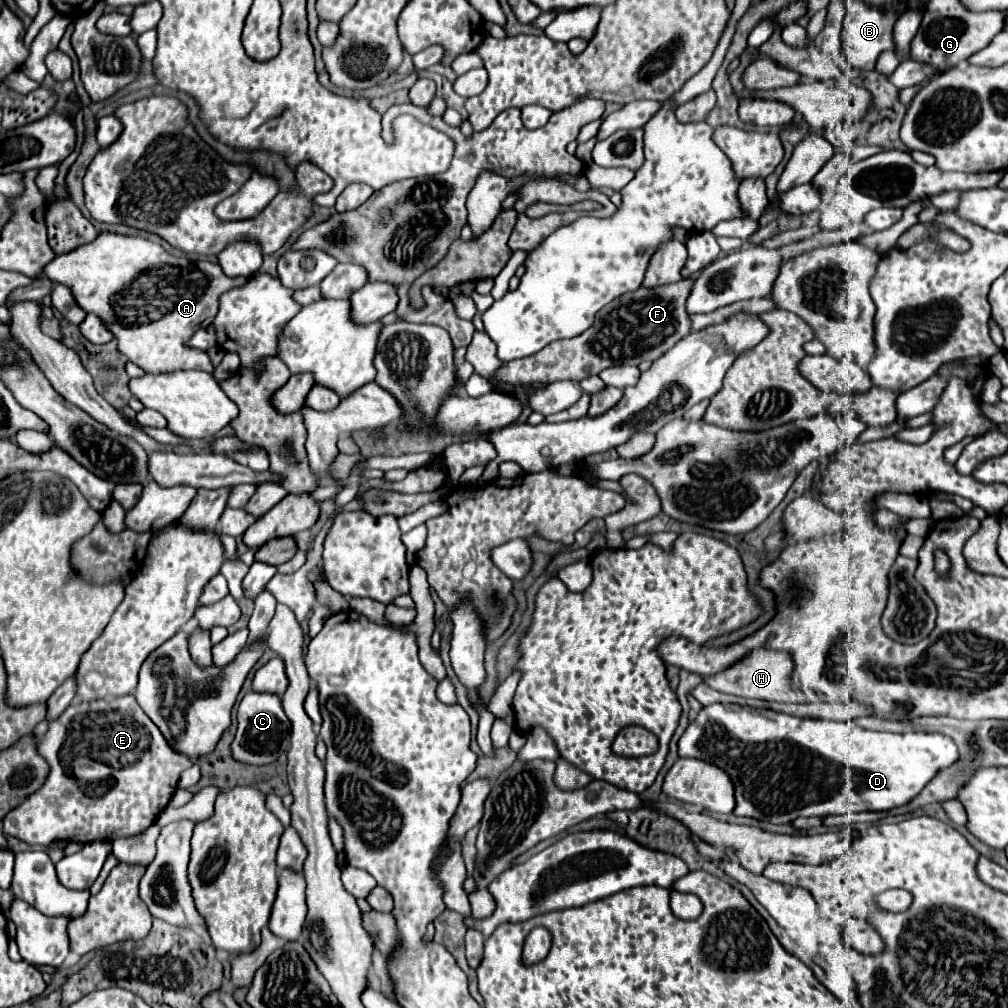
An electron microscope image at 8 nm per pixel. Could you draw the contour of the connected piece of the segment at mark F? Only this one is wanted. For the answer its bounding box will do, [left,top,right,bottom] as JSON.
[493,279,693,385]

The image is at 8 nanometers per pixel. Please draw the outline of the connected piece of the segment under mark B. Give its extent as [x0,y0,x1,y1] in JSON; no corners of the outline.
[843,1,897,69]

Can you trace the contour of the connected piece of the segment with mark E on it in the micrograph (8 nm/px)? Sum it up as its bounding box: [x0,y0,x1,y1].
[3,695,193,845]

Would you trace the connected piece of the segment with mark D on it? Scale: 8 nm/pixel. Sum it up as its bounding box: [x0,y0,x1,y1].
[679,705,959,823]

